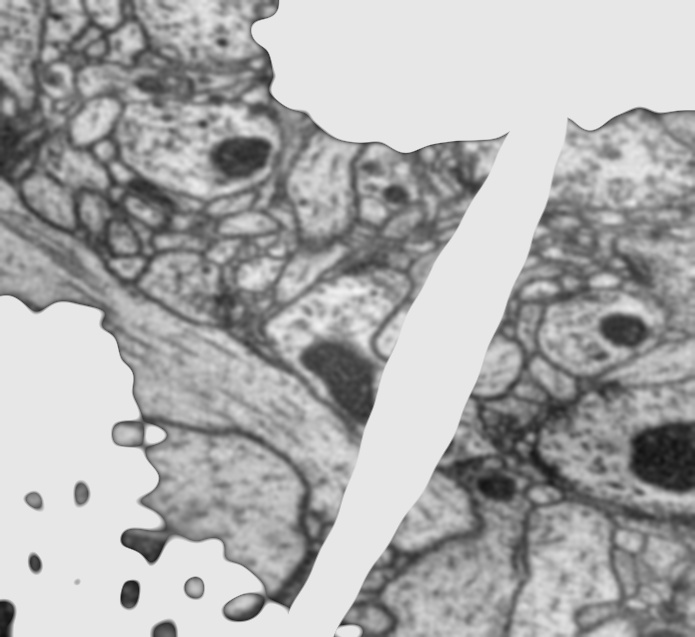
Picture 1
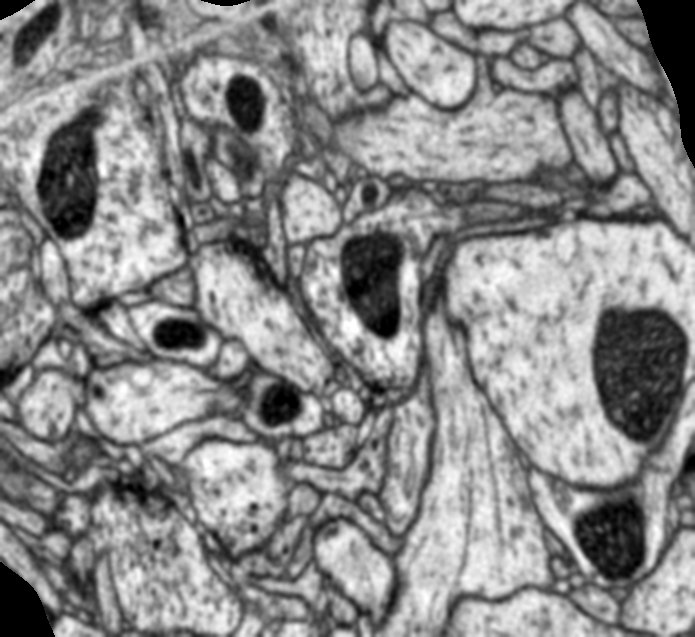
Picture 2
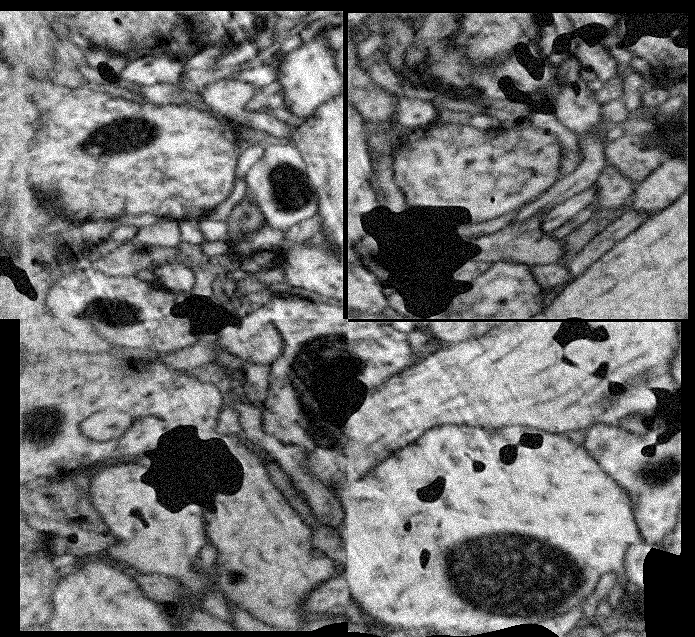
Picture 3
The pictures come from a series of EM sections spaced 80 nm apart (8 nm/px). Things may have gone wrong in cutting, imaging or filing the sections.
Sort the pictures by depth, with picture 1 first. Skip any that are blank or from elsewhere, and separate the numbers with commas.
1, 3, 2

